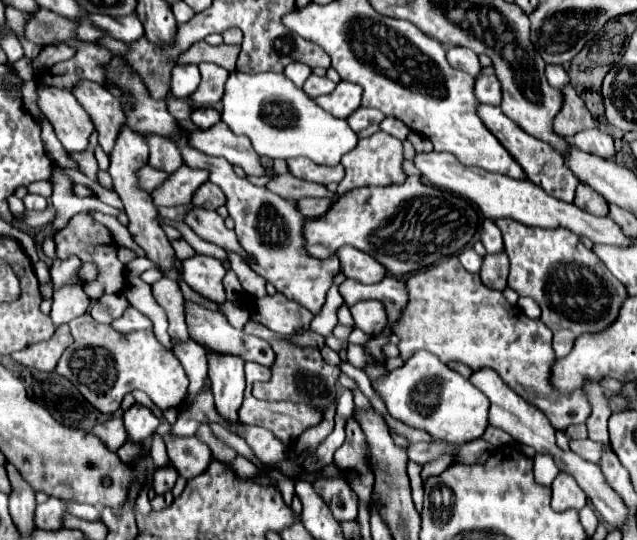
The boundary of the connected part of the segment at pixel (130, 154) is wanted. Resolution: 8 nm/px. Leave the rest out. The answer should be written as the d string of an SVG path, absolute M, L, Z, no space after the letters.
M123 128L119 138L117 138L117 144L115 144L115 150L111 154L111 166L109 166L109 174L111 174L111 180L113 180L113 188L115 192L119 194L123 206L125 206L125 212L129 216L129 232L133 236L133 240L147 252L147 258L153 260L155 264L159 264L161 268L173 268L173 258L175 258L175 252L171 248L171 242L167 240L163 228L161 228L161 222L159 222L159 214L157 214L157 208L153 204L153 198L149 192L141 190L139 184L137 184L137 170L141 166L145 166L149 160L149 146L145 142L145 138L137 132L133 132L131 128Z

